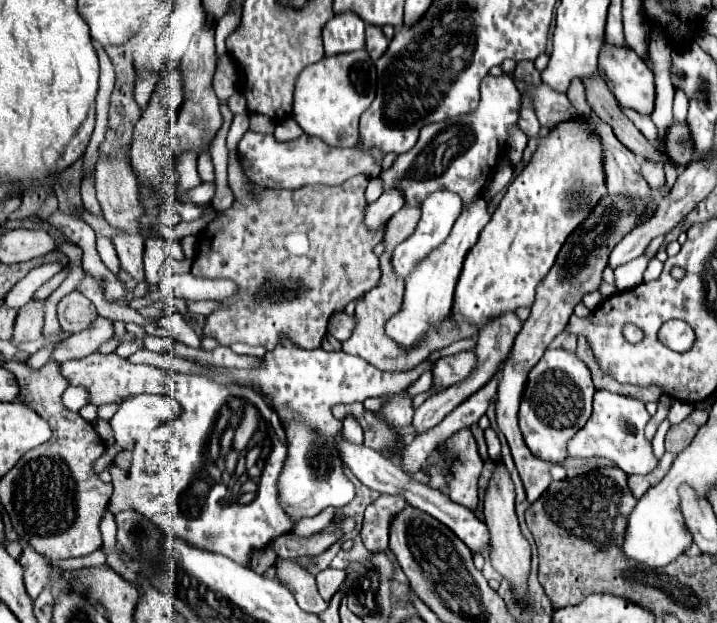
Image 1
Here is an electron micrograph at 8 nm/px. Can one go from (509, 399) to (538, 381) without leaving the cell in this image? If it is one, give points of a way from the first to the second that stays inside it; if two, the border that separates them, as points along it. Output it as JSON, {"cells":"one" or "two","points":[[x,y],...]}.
{"cells":"two","points":[[551,347],[543,353],[539,362],[529,373],[520,402],[519,427],[527,447],[535,454],[535,457],[554,464]]}

